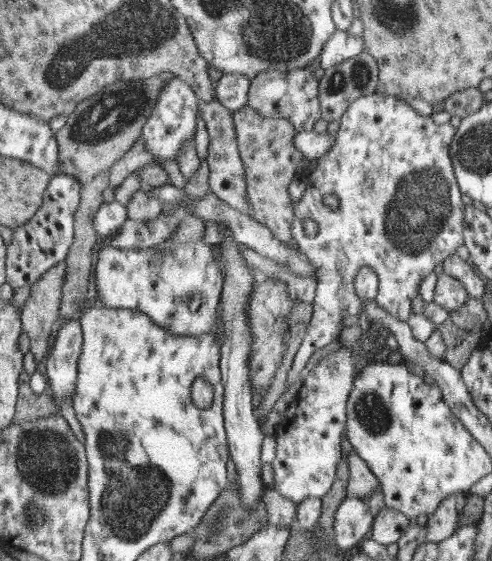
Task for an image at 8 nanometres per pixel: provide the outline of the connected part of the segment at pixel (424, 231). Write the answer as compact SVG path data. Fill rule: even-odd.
M385 91L354 100L340 122L332 151L320 157L316 169L305 175L307 191L302 201L295 204L292 238L318 267L318 281L312 302L313 316L294 357L294 366L288 372L287 387L299 378L316 350L330 346L334 339L338 341L344 327L342 316L362 312L348 310L350 290L355 290L355 278L361 268L372 267L379 274L378 303L394 317L409 322L414 312L412 302L420 296L420 282L465 244L464 218L468 207L462 200L463 191L459 187L451 157L451 145L457 128L448 123L440 125L432 116L420 116L408 102ZM326 196L336 196L339 206L326 206ZM306 218L314 218L320 224L320 234L316 238L308 238L304 234Z

